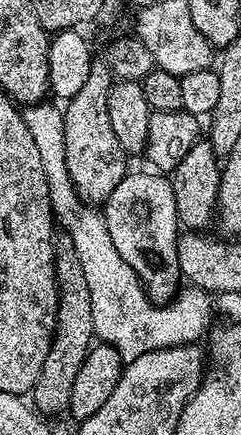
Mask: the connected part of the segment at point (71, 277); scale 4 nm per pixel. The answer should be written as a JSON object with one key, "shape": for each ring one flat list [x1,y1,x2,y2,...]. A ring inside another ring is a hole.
{"shape":[[65,231,59,232,54,238,54,278,58,284,56,327,52,343,48,347,48,359,44,359,44,367,32,390,33,408,42,415,67,412,68,395,72,395,76,371,80,371,80,363,84,363,91,345,96,341,92,327,92,299,88,282,84,280,84,270,76,259,76,247]]}

